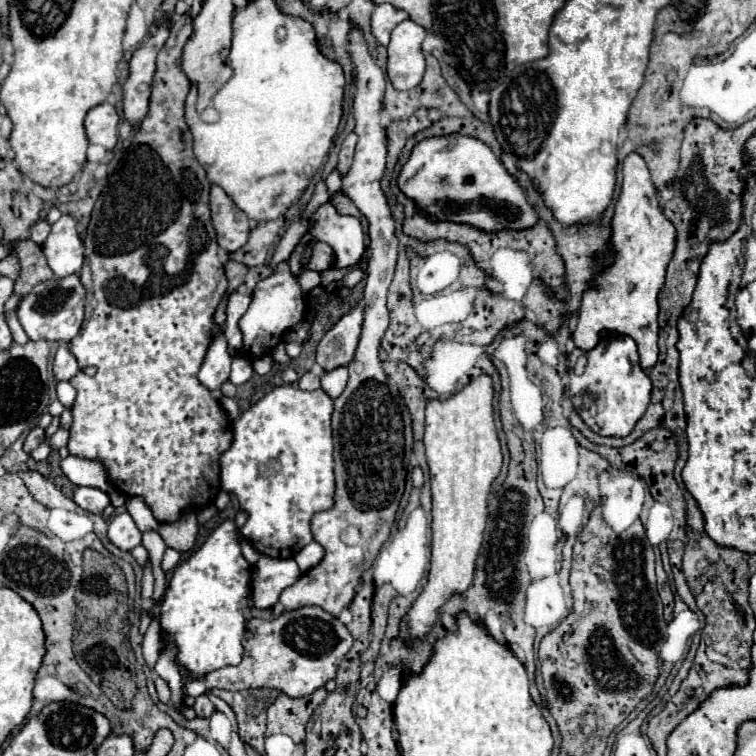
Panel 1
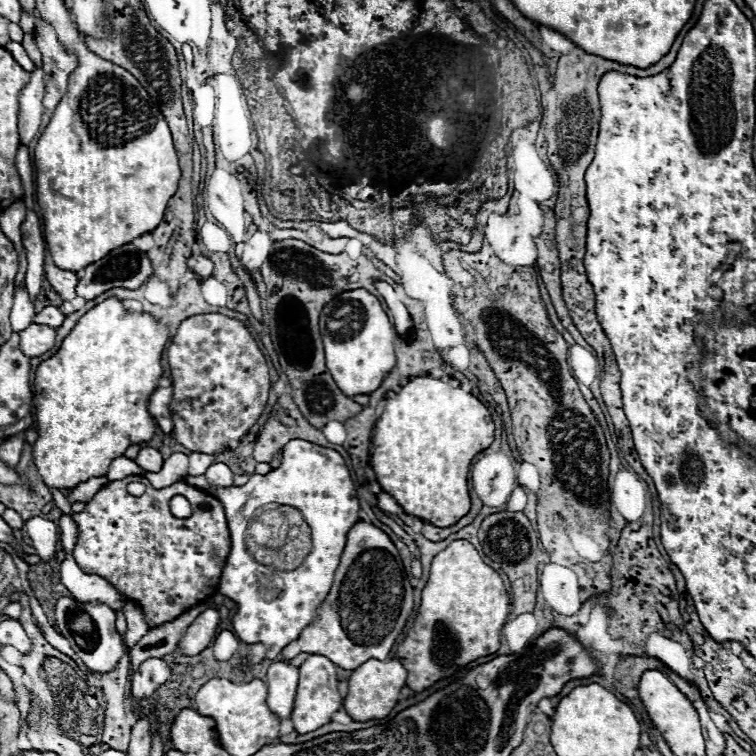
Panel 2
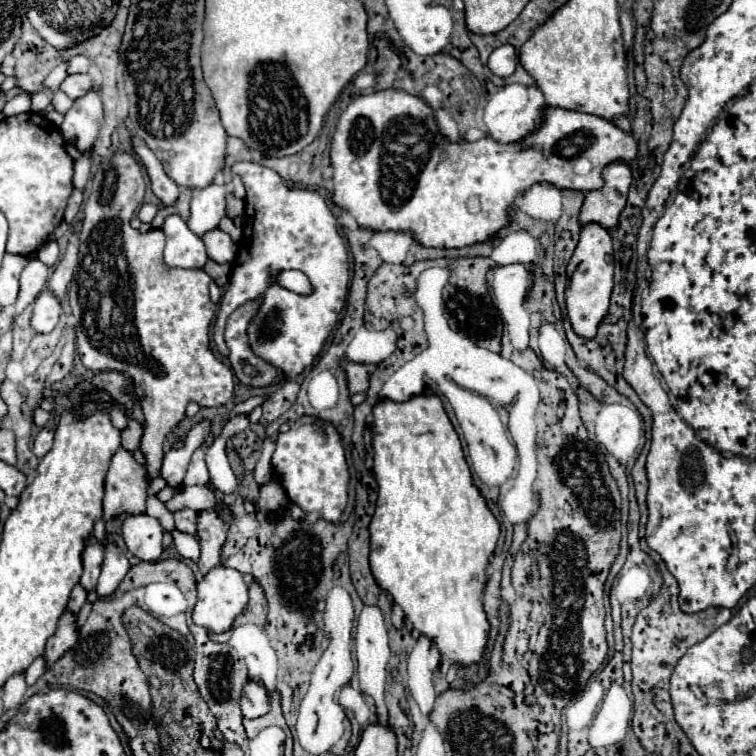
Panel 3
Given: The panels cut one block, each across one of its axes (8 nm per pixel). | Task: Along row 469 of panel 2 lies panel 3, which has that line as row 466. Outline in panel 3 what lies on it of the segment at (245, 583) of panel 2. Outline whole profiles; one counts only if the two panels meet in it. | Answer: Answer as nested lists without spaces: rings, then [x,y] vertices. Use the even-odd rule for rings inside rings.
[[[302,416],[286,434],[278,434],[272,466],[276,466],[282,488],[294,504],[298,504],[306,514],[338,522],[342,516],[340,506],[344,506],[344,490],[340,490],[340,484],[348,484],[350,480],[344,448],[338,430],[332,424],[312,420],[316,418]]]

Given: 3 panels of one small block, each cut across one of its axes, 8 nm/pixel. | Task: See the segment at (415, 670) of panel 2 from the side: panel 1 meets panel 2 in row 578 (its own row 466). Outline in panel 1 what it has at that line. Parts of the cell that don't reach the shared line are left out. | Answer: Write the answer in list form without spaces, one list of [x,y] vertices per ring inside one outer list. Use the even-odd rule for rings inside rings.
[[[480,374],[468,382],[460,392],[446,400],[428,400],[426,404],[426,430],[424,430],[424,448],[430,468],[430,486],[432,486],[432,560],[430,560],[430,578],[422,594],[412,602],[410,610],[400,622],[400,638],[410,640],[410,644],[424,640],[424,636],[434,628],[440,608],[456,594],[464,594],[472,584],[474,564],[482,546],[486,518],[488,518],[488,496],[492,484],[502,468],[502,448],[496,436],[494,426],[494,386],[488,374]]]

